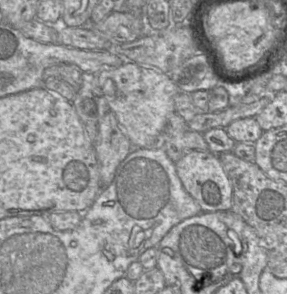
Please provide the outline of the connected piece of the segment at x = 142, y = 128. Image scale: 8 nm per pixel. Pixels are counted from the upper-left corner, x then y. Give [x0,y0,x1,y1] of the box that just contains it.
[97,62,180,148]

